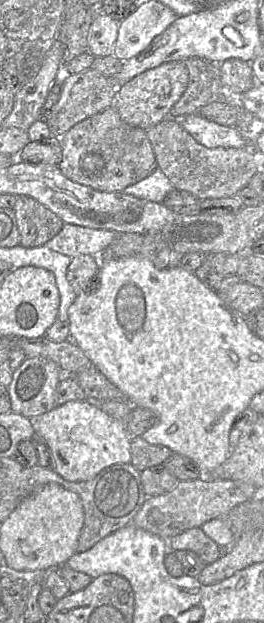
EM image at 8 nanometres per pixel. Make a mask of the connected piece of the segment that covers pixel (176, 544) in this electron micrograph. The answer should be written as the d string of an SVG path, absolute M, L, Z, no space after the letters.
M192 528L168 540L170 551L190 550L195 552L207 565L220 558L220 546L209 538L202 528Z

